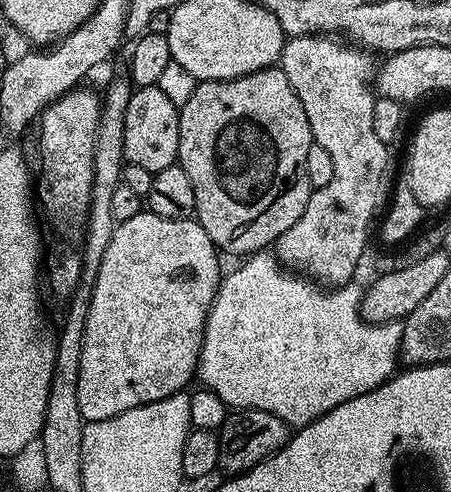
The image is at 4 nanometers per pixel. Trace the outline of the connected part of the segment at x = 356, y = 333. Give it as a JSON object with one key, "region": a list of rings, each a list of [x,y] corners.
{"region":[[[264,249],[256,251],[253,255],[248,255],[242,260],[243,263],[236,271],[231,271],[222,276],[219,291],[215,295],[215,300],[211,306],[211,312],[207,315],[207,324],[203,334],[203,344],[199,354],[199,365],[197,368],[197,379],[204,388],[219,395],[221,401],[231,409],[250,409],[253,411],[264,411],[273,413],[273,417],[281,417],[292,428],[298,429],[307,423],[312,423],[320,419],[329,409],[337,409],[337,405],[345,405],[345,401],[353,401],[353,397],[361,397],[373,389],[377,389],[382,383],[387,382],[392,375],[396,374],[397,366],[401,359],[401,348],[403,345],[402,322],[394,323],[368,323],[363,318],[361,304],[363,302],[363,291],[352,285],[339,285],[334,289],[322,291],[318,282],[304,277],[299,273],[292,273],[290,270],[282,271],[279,268],[280,260],[271,259],[272,252]]]}

